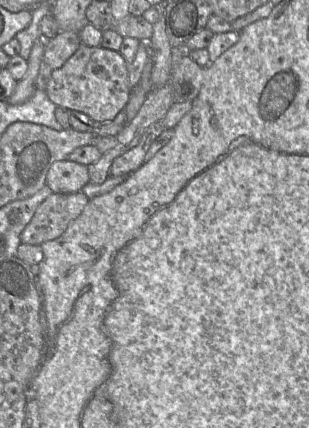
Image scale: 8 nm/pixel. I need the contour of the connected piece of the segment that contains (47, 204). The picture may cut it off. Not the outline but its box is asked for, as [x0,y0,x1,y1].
[21,192,88,245]

